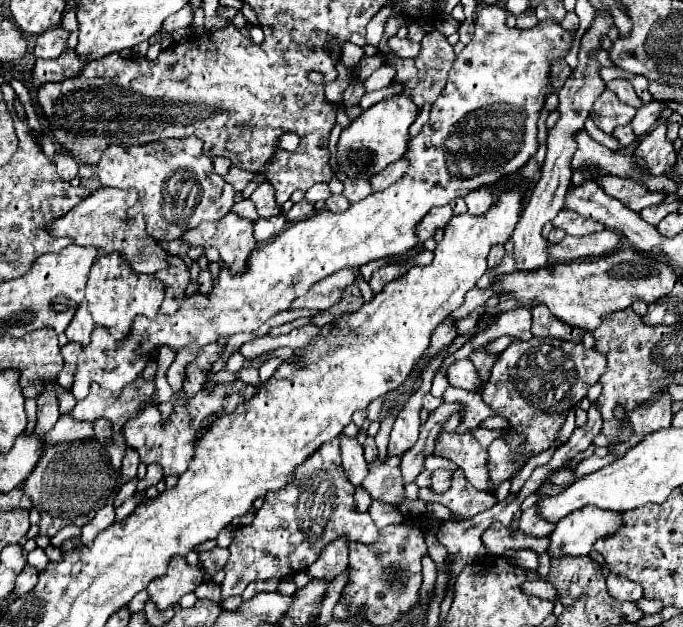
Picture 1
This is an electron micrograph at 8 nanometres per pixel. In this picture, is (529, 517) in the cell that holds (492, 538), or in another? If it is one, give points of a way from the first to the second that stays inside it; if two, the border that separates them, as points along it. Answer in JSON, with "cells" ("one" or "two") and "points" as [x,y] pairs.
{"cells":"two","points":[[519,529],[526,536],[529,537],[541,538],[549,536]]}

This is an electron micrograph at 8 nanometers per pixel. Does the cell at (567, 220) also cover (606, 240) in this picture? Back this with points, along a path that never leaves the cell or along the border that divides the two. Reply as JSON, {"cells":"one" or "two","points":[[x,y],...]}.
{"cells":"two","points":[[566,234],[582,237],[585,235],[592,235],[593,233],[601,232],[603,231],[603,229],[606,228]]}

